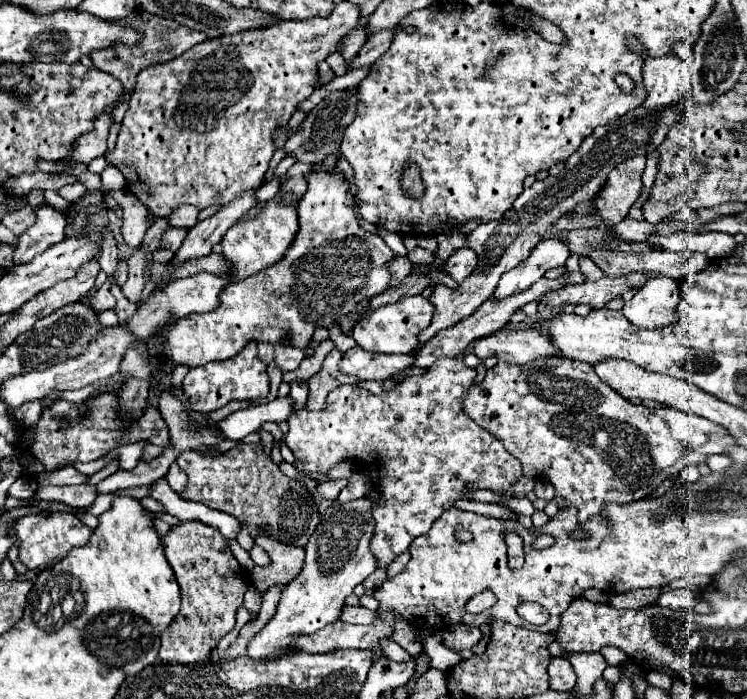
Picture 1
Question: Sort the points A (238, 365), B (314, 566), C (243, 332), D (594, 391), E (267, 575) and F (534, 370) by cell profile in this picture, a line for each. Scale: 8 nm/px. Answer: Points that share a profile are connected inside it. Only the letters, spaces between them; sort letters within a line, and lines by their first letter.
A
B
C
D F
E

